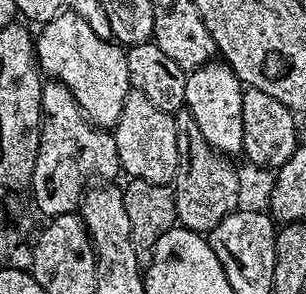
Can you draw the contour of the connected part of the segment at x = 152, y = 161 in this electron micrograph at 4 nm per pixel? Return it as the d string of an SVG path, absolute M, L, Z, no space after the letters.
M131 90L125 96L125 108L121 108L121 120L113 128L117 140L119 169L128 179L149 180L149 184L166 186L174 183L179 167L177 152L177 128L172 115L161 112L141 92Z

